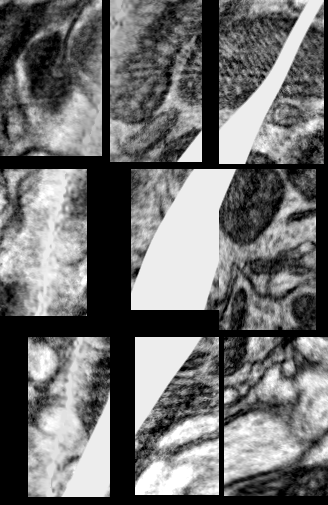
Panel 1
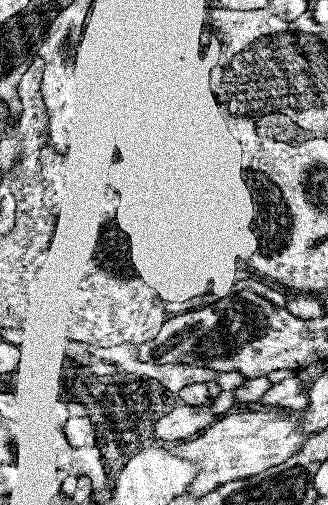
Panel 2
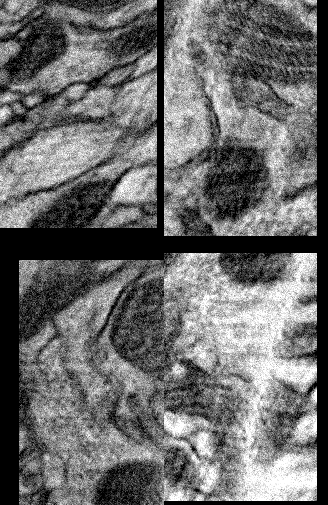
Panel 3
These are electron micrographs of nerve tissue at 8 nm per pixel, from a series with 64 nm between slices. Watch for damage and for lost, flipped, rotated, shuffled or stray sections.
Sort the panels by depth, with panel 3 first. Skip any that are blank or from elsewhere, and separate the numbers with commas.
3, 2, 1

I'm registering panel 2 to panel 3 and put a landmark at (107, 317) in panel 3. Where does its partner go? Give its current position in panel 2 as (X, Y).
(81, 27)

